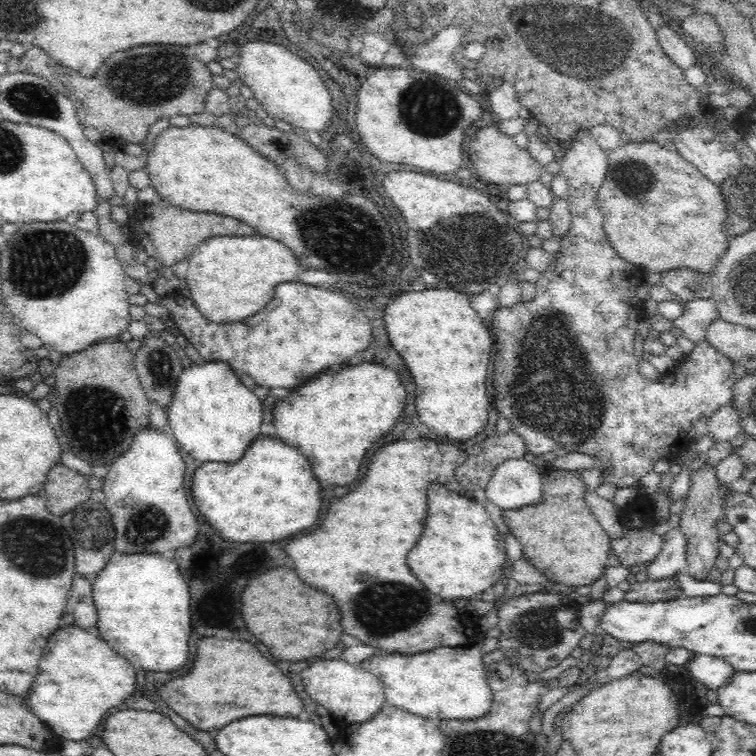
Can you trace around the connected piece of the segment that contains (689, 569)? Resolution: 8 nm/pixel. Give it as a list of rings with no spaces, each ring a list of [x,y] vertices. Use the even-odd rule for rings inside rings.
[[[705,463],[697,470],[691,470],[690,486],[688,494],[683,501],[679,530],[687,539],[686,561],[684,570],[688,576],[695,580],[706,580],[708,572],[715,568],[715,562],[719,558],[719,548],[721,545],[721,535],[718,534],[717,524],[725,520],[725,508],[730,494],[730,487],[726,487],[718,477],[716,477],[716,467]]]

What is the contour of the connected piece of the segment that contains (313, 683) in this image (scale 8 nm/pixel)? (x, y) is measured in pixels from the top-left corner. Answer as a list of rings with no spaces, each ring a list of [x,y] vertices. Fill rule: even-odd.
[[[318,660],[318,662],[314,662],[310,668],[302,670],[302,684],[304,684],[306,692],[310,694],[310,698],[320,702],[324,708],[328,709],[335,720],[343,718],[348,722],[368,722],[387,705],[382,681],[376,675],[364,670],[362,666],[348,664],[344,660]]]

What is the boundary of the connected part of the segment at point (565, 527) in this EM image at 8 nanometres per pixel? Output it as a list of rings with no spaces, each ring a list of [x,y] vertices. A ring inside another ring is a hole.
[[[548,470],[542,474],[541,500],[518,509],[503,510],[510,533],[520,540],[523,557],[549,581],[566,587],[593,585],[604,576],[611,538],[584,501],[586,484],[578,471]]]

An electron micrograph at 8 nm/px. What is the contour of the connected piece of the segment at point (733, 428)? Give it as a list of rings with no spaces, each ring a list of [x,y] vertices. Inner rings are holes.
[[[728,401],[707,418],[707,429],[713,444],[731,441],[736,434],[741,432],[740,413],[734,406],[734,401]]]

